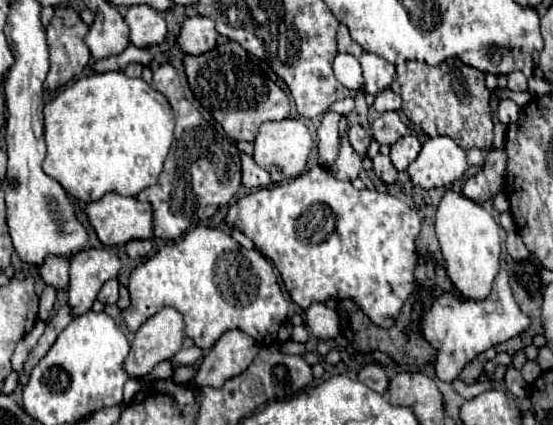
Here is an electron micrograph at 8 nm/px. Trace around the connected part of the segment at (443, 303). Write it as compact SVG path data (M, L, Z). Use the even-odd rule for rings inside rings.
M500 258L500 270L494 282L494 290L486 300L470 302L454 294L438 296L436 304L430 308L430 312L426 312L422 332L426 340L438 350L436 376L444 382L452 382L474 356L486 352L494 344L500 344L522 334L528 326L530 326L528 316L520 312L518 304L512 298L512 290L508 284L508 264L506 260Z

